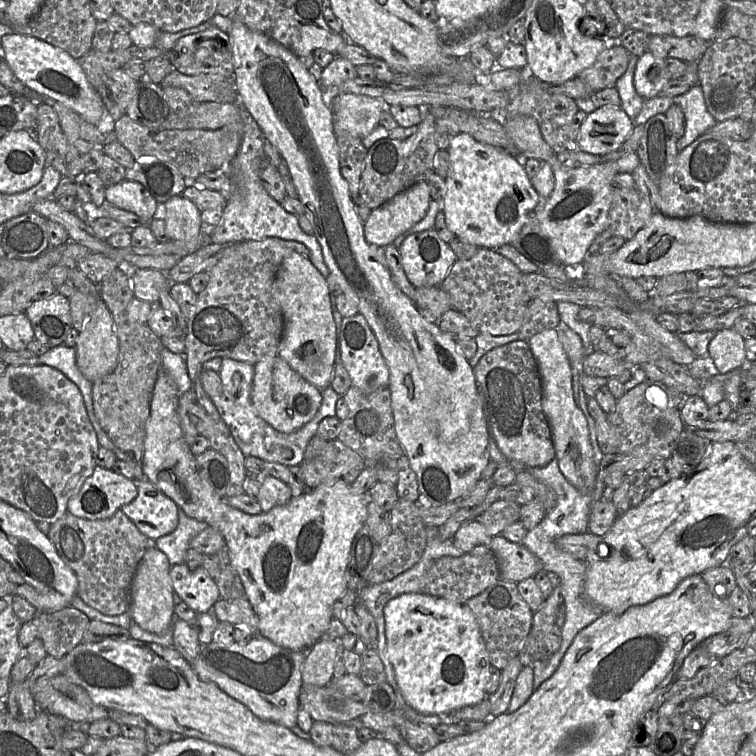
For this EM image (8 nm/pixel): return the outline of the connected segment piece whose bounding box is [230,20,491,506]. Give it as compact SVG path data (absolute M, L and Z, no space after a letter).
M233 20L230 39L232 43L234 66L233 83L238 93L239 101L257 122L265 139L278 150L283 160L287 163L294 184L298 190L298 198L304 206L304 214L311 219L314 226L314 236L321 245L324 261L329 268L330 275L336 279L343 293L357 304L359 313L365 317L378 339L381 353L389 369L389 390L391 394L391 408L394 417L396 436L404 449L404 454L408 457L411 469L416 475L420 496L424 500L424 503L431 504L432 506L441 506L455 501L460 496L468 493L477 484L481 479L482 472L491 461L489 455L488 432L485 426L481 403L476 391L476 379L473 367L463 356L460 349L458 349L456 339L449 333L443 331L437 324L428 321L419 311L416 304L395 285L386 263L385 247L372 245L365 239L364 222L360 219L354 209L348 183L341 174L339 148L333 129L332 108L331 105L326 104L323 99L323 92L319 81L315 80L309 70L302 65L299 57L294 55L290 50L267 35L249 29L238 20Z

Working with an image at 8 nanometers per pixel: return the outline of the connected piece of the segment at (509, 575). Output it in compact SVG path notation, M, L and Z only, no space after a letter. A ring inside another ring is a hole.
M502 535L491 539L489 548L494 553L503 580L518 583L541 571L540 560L521 543L512 543Z

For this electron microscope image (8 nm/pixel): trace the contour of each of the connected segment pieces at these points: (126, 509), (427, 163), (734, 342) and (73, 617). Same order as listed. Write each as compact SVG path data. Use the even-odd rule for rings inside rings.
M137 481L137 496L120 510L147 537L156 540L175 530L178 505L151 481Z
M429 112L423 113L424 118L414 135L405 140L381 139L368 149L360 180L359 196L372 210L416 183L428 181L434 174L434 157L439 150L435 141L436 121Z
M734 328L716 331L708 345L711 368L722 374L739 369L746 361L744 341Z
M70 605L56 612L38 612L32 620L21 625L18 641L24 649L35 639L40 639L47 655L61 659L83 642L84 633L90 620L84 613Z

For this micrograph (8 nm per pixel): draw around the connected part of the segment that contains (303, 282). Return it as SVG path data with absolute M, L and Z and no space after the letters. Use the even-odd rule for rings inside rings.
M291 253L280 265L273 283L273 296L279 303L284 333L279 356L307 382L322 390L330 386L335 367L335 321L326 278L307 256Z

